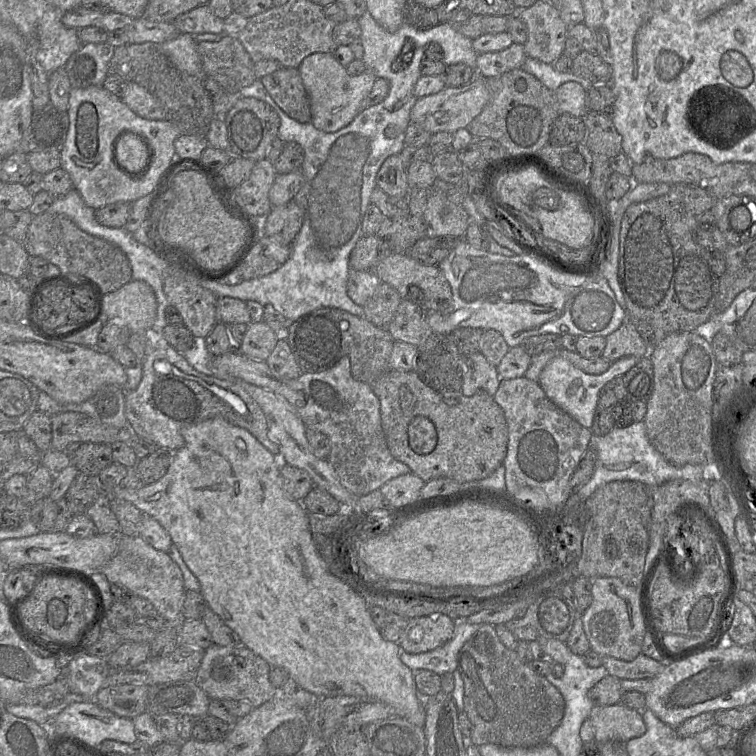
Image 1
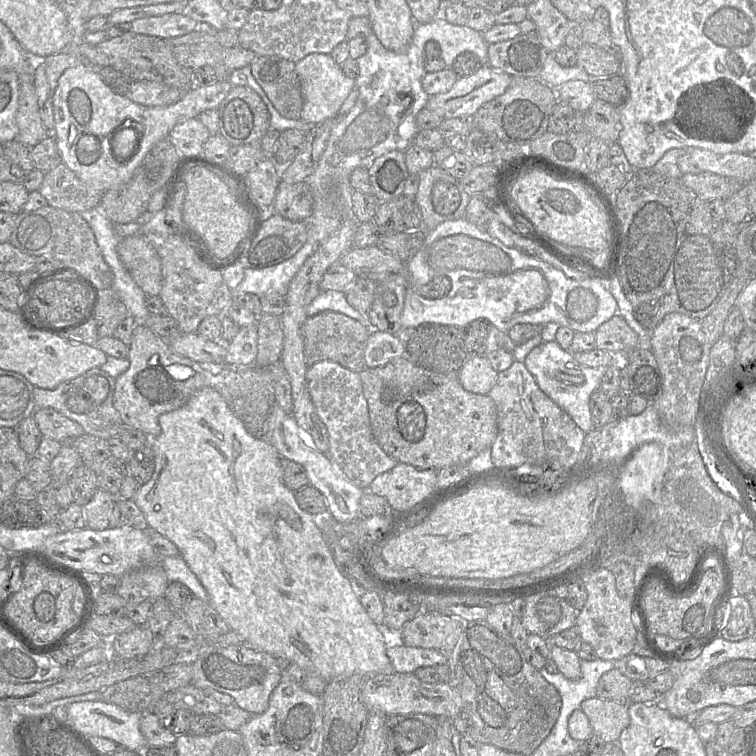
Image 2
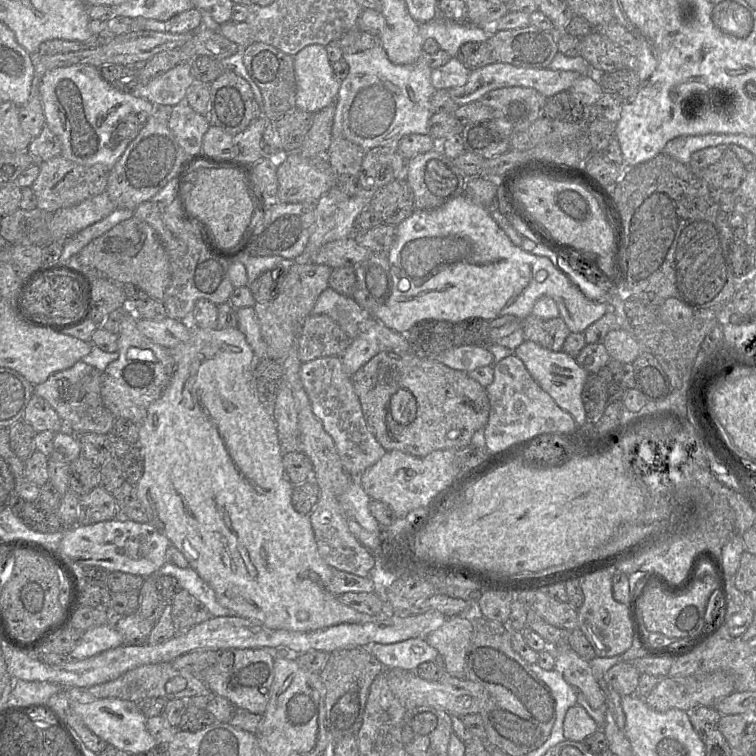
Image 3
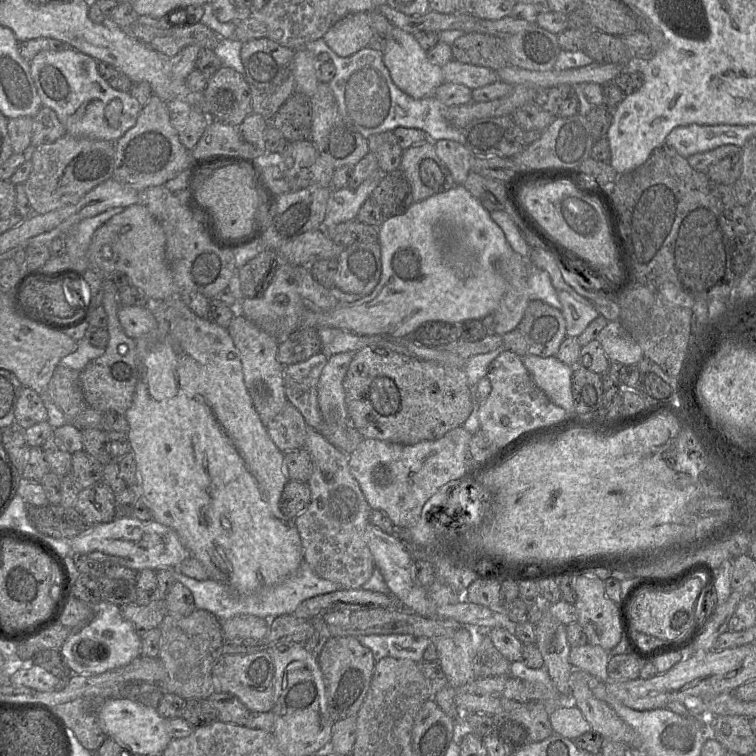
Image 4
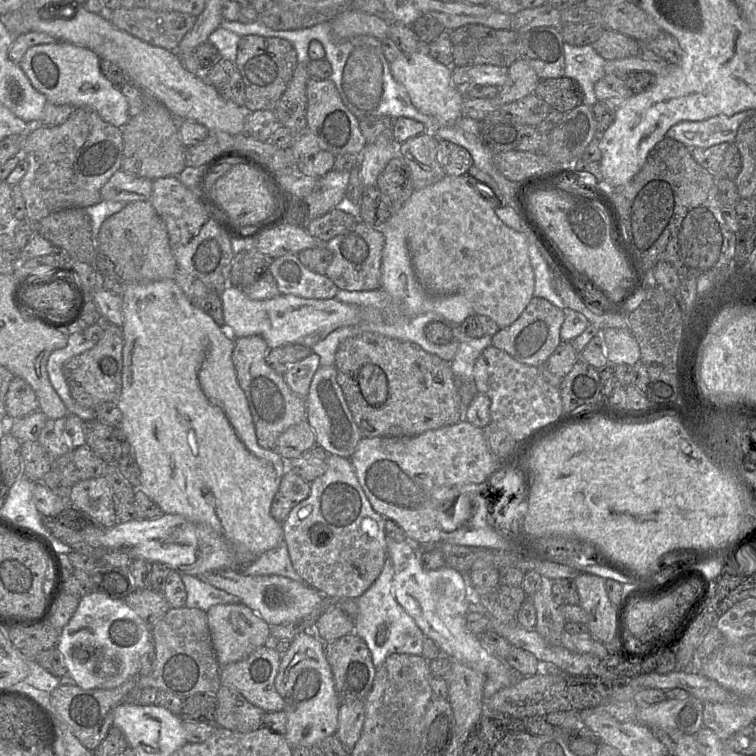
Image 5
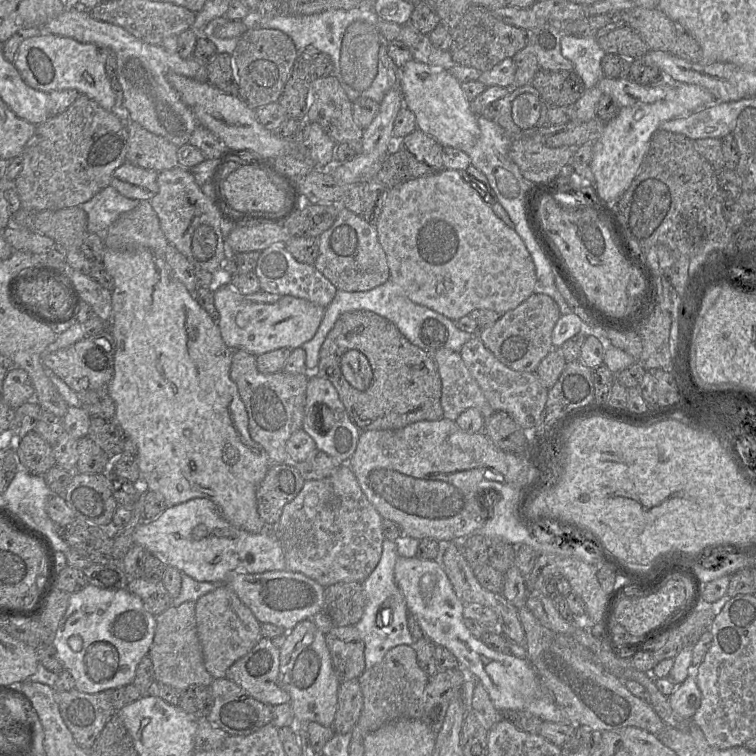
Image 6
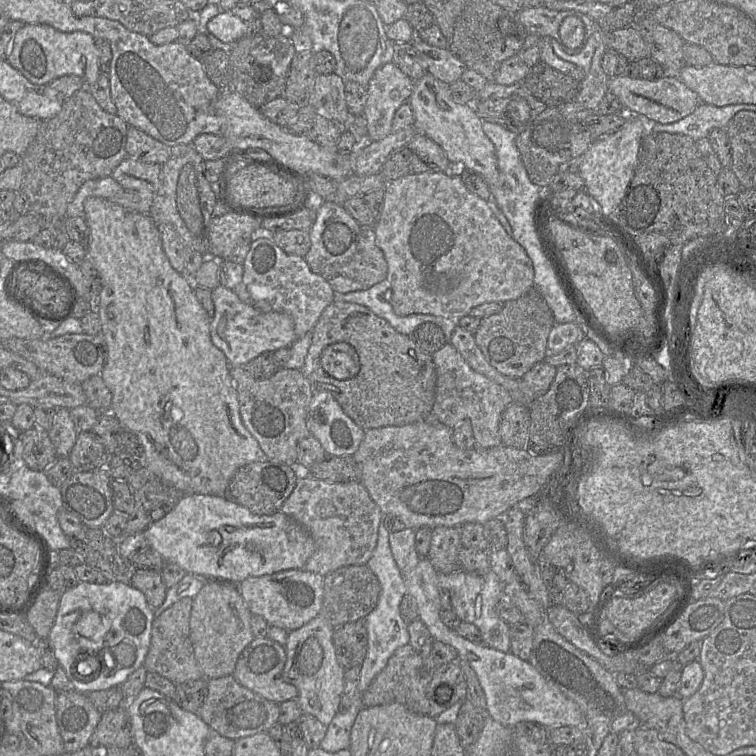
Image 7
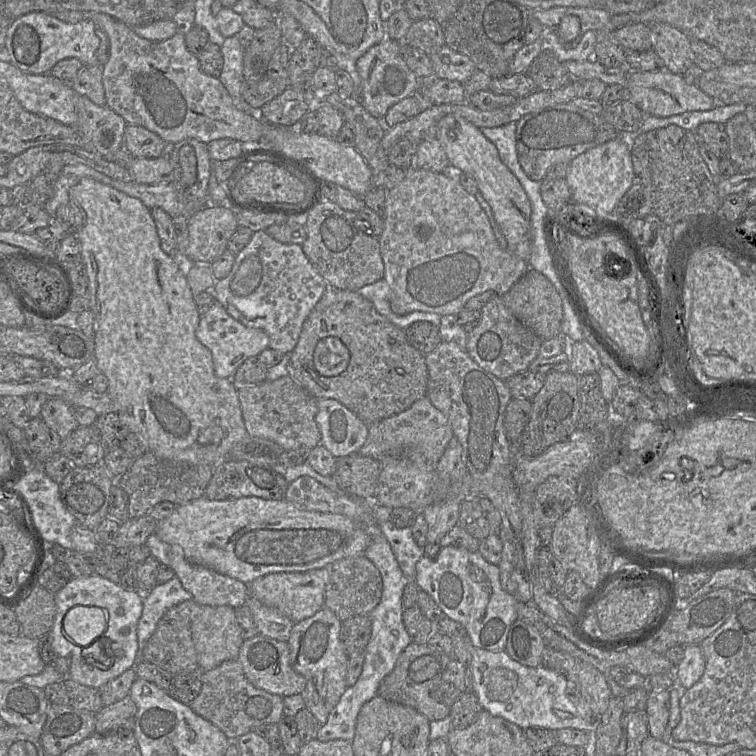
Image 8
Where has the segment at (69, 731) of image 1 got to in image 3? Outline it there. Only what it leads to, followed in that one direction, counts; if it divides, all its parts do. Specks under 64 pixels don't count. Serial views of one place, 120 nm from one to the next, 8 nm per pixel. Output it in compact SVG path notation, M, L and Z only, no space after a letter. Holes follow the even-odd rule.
M118 698L96 699L89 703L71 701L70 710L76 713L95 735L119 750L139 755L158 746L157 741L148 732L147 717L138 708L137 703Z

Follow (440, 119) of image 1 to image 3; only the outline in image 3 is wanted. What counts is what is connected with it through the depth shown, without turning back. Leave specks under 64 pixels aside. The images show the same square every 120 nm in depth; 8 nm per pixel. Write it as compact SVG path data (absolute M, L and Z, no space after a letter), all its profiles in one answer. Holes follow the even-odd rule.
M494 62L477 70L471 71L467 82L463 86L450 89L449 93L457 106L479 101L486 93L507 87L531 88L545 97L550 97L563 91L569 91L571 86L578 78L580 78L580 76L583 75L575 71L551 70L550 68L523 68L507 63Z

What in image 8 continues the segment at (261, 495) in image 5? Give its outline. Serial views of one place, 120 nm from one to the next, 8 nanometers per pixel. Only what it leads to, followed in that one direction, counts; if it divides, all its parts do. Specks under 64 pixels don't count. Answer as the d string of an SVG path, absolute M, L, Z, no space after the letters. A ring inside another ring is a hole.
M84 177L70 188L68 205L74 215L72 234L80 242L80 257L88 276L89 309L95 317L93 335L95 344L94 358L98 369L108 379L107 393L114 403L114 413L118 415L120 421L130 433L140 438L147 451L152 452L160 458L189 465L212 465L214 467L229 460L231 449L243 441L249 434L243 421L237 386L232 379L219 378L215 374L210 350L195 335L201 316L198 313L194 295L185 276L186 265L192 263L186 263L184 259L172 257L162 250L156 226L150 212L151 209L146 207L137 198L131 197L92 178Z

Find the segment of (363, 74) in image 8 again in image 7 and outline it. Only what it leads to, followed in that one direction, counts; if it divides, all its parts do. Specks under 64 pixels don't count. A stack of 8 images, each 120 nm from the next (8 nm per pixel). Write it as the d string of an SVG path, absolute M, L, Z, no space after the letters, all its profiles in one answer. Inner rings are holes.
M389 62L374 72L366 86L367 101L363 112L369 140L381 140L391 133L395 112L408 102L413 83L394 62Z

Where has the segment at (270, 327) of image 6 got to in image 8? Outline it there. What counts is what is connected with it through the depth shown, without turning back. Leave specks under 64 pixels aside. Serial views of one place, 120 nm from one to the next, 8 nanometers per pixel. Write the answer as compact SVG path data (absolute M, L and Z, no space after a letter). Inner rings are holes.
M216 300L208 312L201 316L195 335L210 350L214 371L219 378L232 379L237 368L246 359L257 357L263 350L269 348L269 336L265 331L245 326L234 319Z

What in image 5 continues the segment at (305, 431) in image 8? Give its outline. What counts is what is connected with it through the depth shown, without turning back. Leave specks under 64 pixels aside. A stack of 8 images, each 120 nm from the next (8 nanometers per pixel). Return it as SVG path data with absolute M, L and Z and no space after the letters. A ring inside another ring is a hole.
M261 336L234 338L232 361L237 381L247 398L258 444L264 449L275 450L278 437L292 425L306 419L306 401L289 388L283 375L267 364L269 350Z

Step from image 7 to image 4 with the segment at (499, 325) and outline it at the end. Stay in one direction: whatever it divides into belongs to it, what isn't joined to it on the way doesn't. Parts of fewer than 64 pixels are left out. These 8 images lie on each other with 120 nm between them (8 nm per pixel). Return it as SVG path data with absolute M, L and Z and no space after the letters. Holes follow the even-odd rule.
M530 300L520 323L502 335L506 350L520 357L555 356L566 337L566 322L561 310L540 300Z

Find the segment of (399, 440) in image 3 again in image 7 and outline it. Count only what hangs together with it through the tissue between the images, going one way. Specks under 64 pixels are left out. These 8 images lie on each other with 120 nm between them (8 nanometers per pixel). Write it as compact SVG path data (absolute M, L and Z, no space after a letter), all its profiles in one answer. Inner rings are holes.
M335 299L321 314L312 330L311 345L308 349L305 362L301 368L304 376L309 380L315 391L329 392L340 404L343 411L363 430L387 426L404 426L424 419L432 412L435 400L436 371L432 355L424 352L412 339L399 333L385 319L377 316L366 306Z

